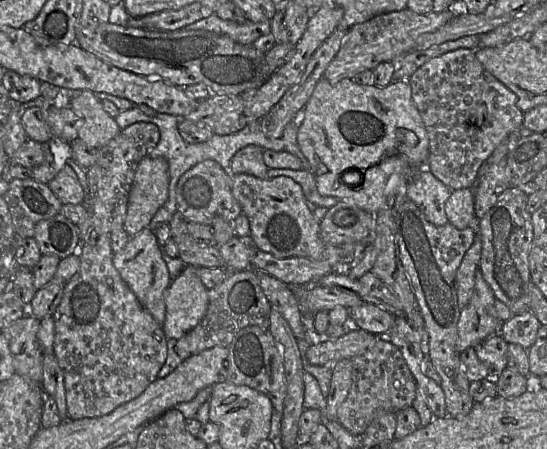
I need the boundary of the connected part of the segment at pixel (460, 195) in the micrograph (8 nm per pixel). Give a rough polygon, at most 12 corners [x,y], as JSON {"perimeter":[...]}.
{"perimeter":[[472,188],[452,190],[445,214],[457,229],[475,218]]}

